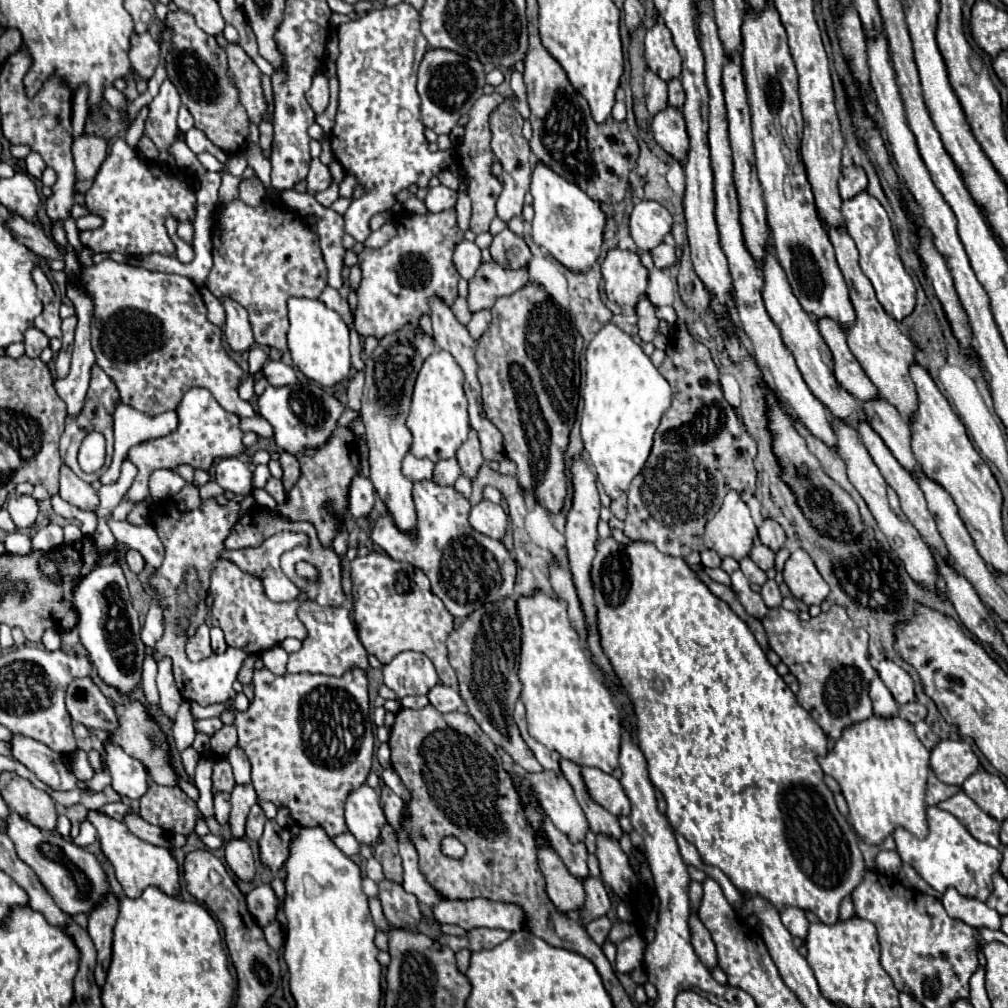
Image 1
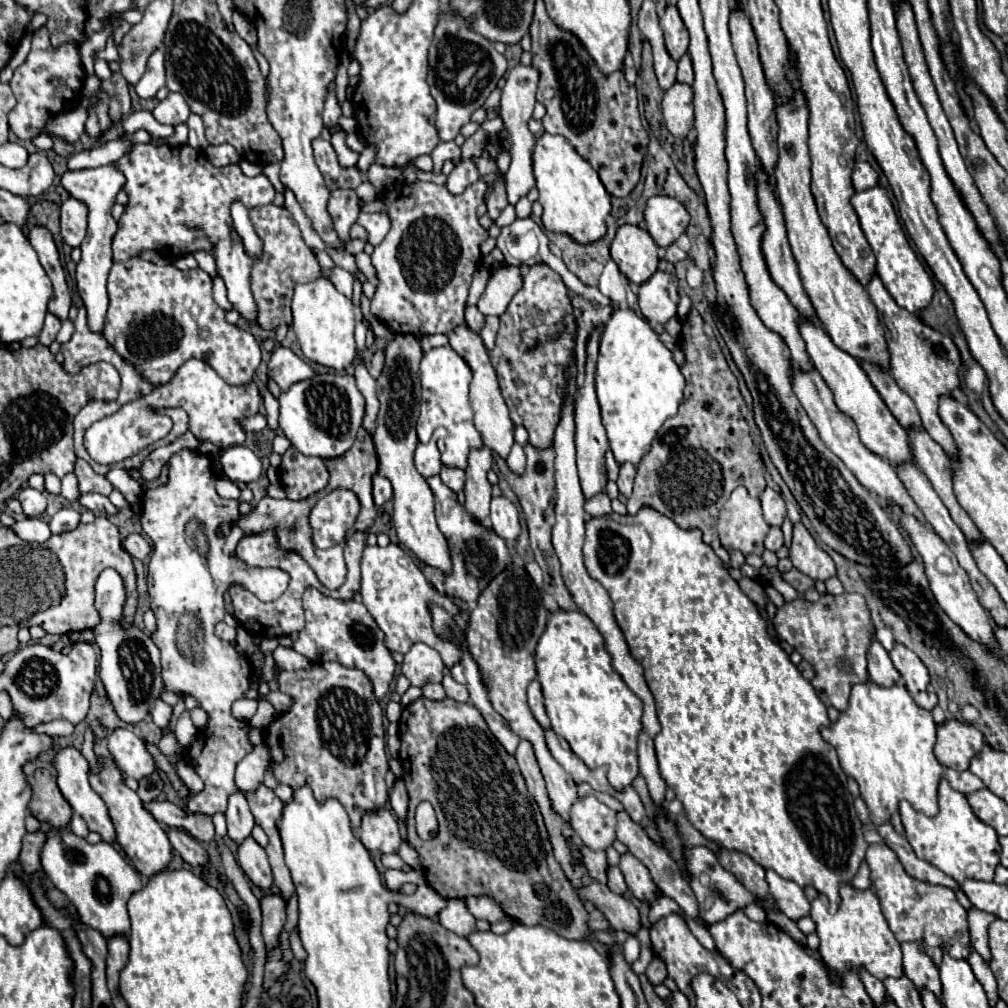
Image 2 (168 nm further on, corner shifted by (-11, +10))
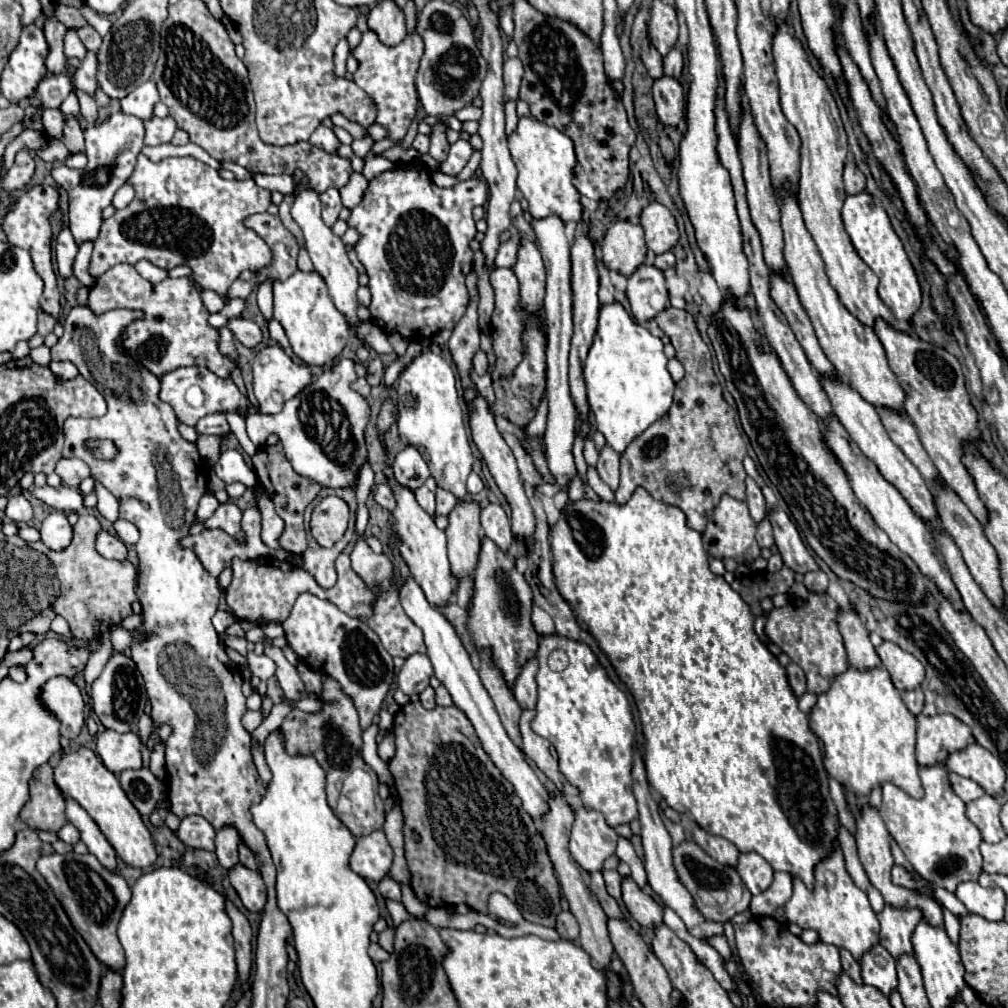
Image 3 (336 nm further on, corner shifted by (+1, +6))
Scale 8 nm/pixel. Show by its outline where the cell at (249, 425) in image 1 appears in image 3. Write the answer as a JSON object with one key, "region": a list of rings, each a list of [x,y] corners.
{"region":[[[215,412],[213,416],[203,416],[197,422],[195,428],[201,436],[209,436],[209,434],[227,434],[229,432],[229,424],[225,420],[225,416],[221,412]]]}

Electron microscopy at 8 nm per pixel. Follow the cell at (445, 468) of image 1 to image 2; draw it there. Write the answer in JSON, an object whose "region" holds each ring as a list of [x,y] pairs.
{"region":[[[443,466],[441,472],[439,472],[441,480],[455,492],[459,492],[465,484],[465,472],[461,468],[449,468],[449,466]]]}

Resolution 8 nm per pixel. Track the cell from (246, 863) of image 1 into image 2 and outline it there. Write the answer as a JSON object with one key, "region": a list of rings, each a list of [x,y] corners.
{"region":[[[249,836],[243,840],[237,852],[237,862],[243,868],[243,872],[249,876],[249,880],[259,886],[261,890],[269,890],[273,884],[273,874],[267,862],[265,850]]]}

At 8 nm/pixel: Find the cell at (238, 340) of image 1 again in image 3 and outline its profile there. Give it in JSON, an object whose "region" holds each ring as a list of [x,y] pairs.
{"region":[[[139,154],[129,184],[135,188],[135,200],[103,220],[95,240],[89,264],[93,278],[117,264],[135,266],[139,260],[149,260],[157,268],[171,270],[185,260],[197,284],[217,294],[227,294],[243,270],[257,272],[263,266],[261,262],[271,260],[265,240],[245,226],[245,218],[267,212],[271,204],[271,192],[257,186],[253,178],[223,180],[217,170],[193,156],[167,158],[155,164]]]}

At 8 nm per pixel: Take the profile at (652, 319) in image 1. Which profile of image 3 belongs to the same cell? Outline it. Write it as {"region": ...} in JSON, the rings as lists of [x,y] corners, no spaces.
{"region":[[[641,264],[629,276],[627,298],[637,322],[653,320],[661,310],[667,308],[667,302],[669,302],[665,274],[655,266]]]}

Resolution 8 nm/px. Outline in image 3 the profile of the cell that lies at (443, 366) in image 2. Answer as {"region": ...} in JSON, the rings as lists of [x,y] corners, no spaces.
{"region":[[[425,350],[399,376],[395,392],[399,408],[399,440],[405,446],[413,446],[423,454],[423,458],[429,462],[431,476],[435,478],[439,488],[451,492],[457,500],[463,500],[469,494],[465,488],[465,480],[473,466],[473,452],[463,424],[461,400],[457,394],[455,374],[451,366],[437,352]]]}

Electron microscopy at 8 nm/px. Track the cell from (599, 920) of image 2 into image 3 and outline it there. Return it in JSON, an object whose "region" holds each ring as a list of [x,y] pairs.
{"region":[[[561,912],[561,914],[557,916],[555,930],[557,930],[557,934],[559,934],[563,940],[575,942],[577,936],[579,936],[579,924],[577,924],[577,920],[575,920],[575,916],[573,916],[571,912]]]}

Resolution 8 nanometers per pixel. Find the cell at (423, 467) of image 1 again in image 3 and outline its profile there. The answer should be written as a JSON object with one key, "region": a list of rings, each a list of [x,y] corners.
{"region":[[[407,446],[397,454],[393,462],[393,474],[403,488],[409,488],[415,492],[429,478],[429,468],[417,450],[413,446]]]}

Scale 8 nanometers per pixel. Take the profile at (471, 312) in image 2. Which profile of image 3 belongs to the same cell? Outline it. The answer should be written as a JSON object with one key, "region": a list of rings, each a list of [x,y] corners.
{"region":[[[472,271],[466,276],[465,284],[469,290],[469,308],[465,312],[465,316],[457,322],[447,348],[455,360],[457,372],[461,376],[461,384],[463,384],[463,398],[465,402],[471,406],[471,402],[477,398],[477,388],[469,376],[471,370],[471,362],[475,352],[479,350],[479,326],[477,326],[477,288],[476,273]]]}

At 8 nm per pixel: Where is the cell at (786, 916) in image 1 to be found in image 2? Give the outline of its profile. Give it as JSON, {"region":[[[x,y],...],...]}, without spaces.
{"region":[[[767,870],[767,884],[769,884],[769,892],[775,898],[779,910],[789,916],[791,920],[799,920],[803,916],[809,916],[809,900],[805,898],[803,888],[799,888],[795,882],[785,880],[781,876],[777,876],[773,870]]]}

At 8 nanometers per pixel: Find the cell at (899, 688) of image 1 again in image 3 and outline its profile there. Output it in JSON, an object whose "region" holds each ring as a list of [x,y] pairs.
{"region":[[[883,642],[877,646],[877,654],[885,666],[885,670],[891,674],[891,680],[897,690],[913,690],[917,688],[925,678],[923,664],[909,652],[901,650],[895,642]]]}

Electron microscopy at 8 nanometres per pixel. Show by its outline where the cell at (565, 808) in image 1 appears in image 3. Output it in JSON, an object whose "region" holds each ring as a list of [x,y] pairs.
{"region":[[[579,808],[575,812],[569,848],[571,856],[583,870],[587,870],[589,874],[599,872],[605,858],[615,854],[617,832],[605,824],[601,812]]]}

